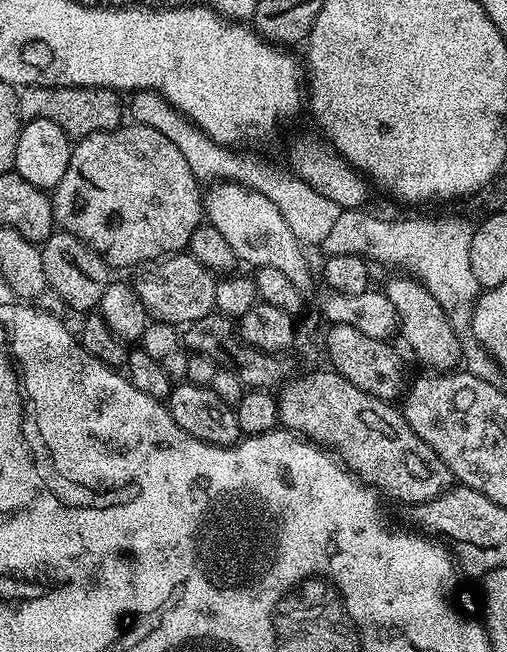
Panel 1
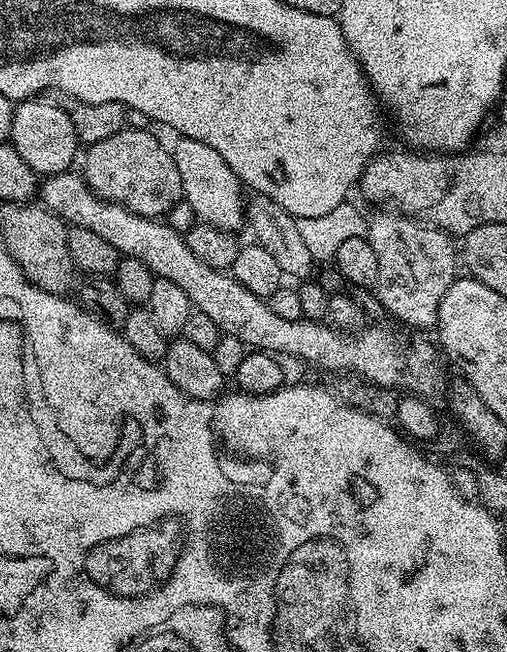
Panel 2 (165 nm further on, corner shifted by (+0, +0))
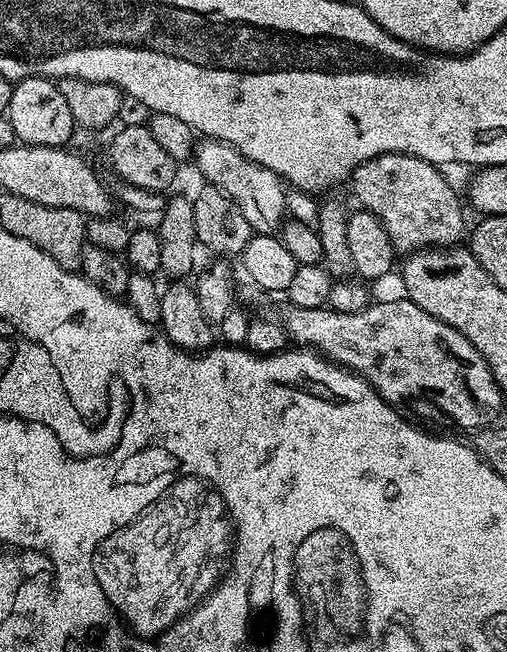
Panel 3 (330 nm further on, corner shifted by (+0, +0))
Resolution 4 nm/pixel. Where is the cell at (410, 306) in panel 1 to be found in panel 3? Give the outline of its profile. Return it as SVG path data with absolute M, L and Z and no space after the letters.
M400 152L375 156L352 172L350 185L359 204L382 222L393 249L403 254L453 247L464 230L464 214L455 190L437 165Z

